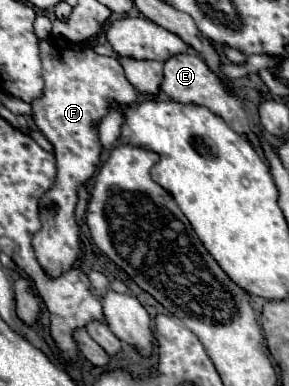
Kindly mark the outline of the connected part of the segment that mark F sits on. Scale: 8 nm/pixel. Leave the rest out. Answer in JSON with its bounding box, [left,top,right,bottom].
[33,37,139,279]

